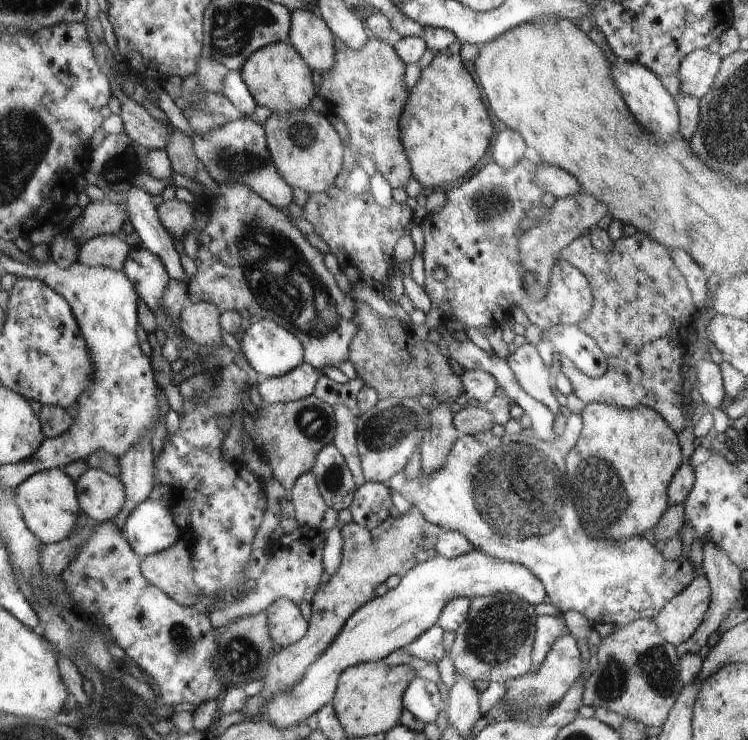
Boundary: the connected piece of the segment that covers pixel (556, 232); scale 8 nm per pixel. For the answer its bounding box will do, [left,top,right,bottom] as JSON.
[519,192,608,300]

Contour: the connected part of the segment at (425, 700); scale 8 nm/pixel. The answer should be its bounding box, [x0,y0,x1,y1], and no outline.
[404,676,442,724]

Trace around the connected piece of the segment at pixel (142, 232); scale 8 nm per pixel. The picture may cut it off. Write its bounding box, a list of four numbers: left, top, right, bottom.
[123,185,187,281]

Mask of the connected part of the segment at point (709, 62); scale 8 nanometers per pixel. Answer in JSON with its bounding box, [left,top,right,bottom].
[676,49,722,99]

